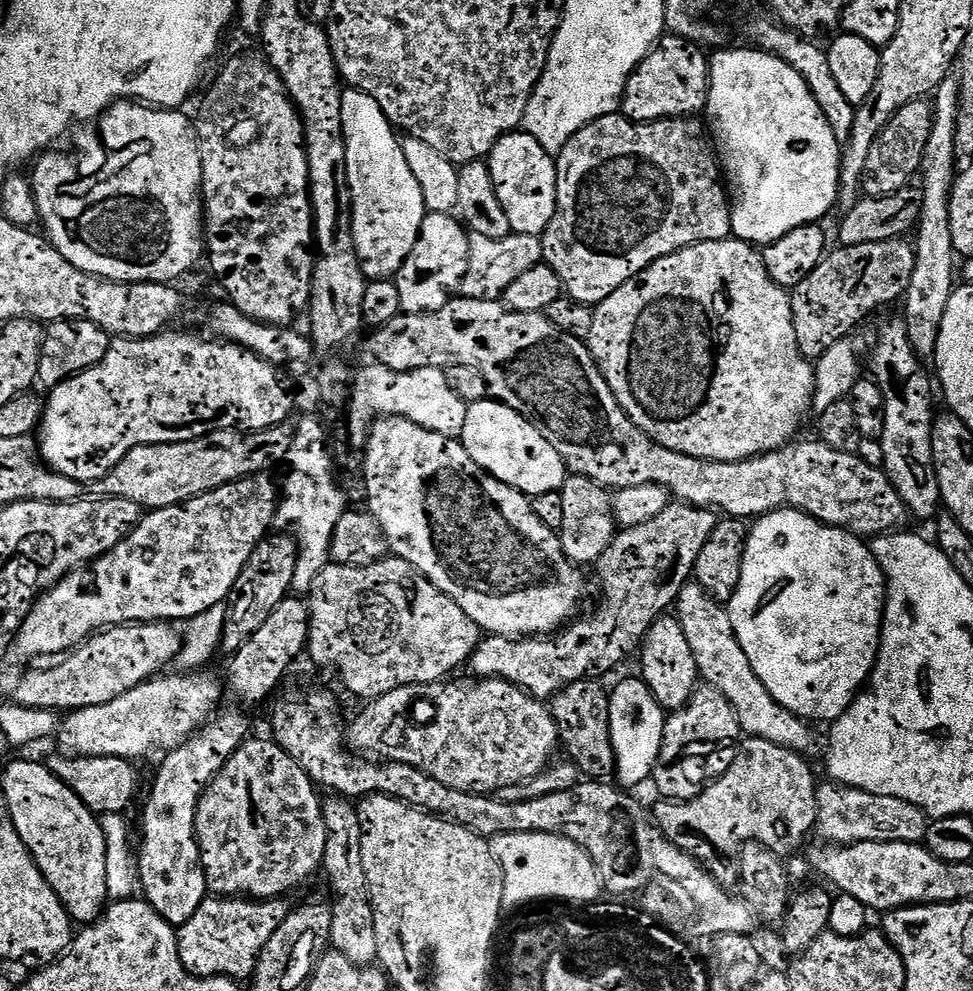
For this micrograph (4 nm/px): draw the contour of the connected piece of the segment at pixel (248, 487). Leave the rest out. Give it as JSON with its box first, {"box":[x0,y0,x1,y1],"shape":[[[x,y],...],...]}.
{"box":[90,474,278,626],"shape":[[[260,474],[255,478],[232,480],[228,484],[218,486],[213,492],[207,492],[206,494],[196,496],[192,500],[186,501],[182,506],[149,511],[147,515],[141,519],[140,523],[135,525],[134,535],[131,538],[125,539],[124,543],[114,549],[114,555],[109,554],[95,561],[94,575],[100,578],[101,588],[100,600],[96,600],[96,605],[98,606],[90,610],[90,622],[93,626],[99,625],[100,620],[102,623],[108,624],[107,626],[124,626],[129,622],[177,622],[176,620],[187,622],[195,616],[200,616],[204,611],[210,610],[212,606],[227,601],[231,594],[232,587],[235,582],[238,581],[238,576],[242,574],[242,570],[250,558],[250,554],[254,554],[256,543],[269,535],[270,529],[273,527],[273,520],[276,516],[278,503],[278,484],[276,488],[275,482],[272,481],[270,477],[271,475],[268,474]]]}

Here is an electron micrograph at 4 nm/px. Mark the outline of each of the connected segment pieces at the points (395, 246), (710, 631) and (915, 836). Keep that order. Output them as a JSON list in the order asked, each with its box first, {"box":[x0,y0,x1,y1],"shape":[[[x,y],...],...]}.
[{"box":[341,90,426,282],"shape":[[[355,90],[345,91],[341,98],[341,126],[345,144],[343,171],[346,174],[348,172],[348,188],[352,191],[352,244],[360,259],[358,267],[372,282],[383,276],[395,277],[414,250],[424,225],[426,209],[422,186],[418,186],[418,178],[414,178],[414,170],[410,170],[410,162],[406,162],[404,146],[397,129],[388,121],[382,106],[378,106],[374,98]]]},{"box":[674,583,812,753],"shape":[[[685,583],[679,589],[674,600],[674,612],[686,634],[686,642],[690,642],[690,650],[696,656],[699,675],[707,683],[713,684],[732,704],[740,723],[741,733],[781,744],[794,752],[807,753],[807,748],[812,744],[812,732],[808,729],[811,727],[801,717],[774,702],[766,686],[762,686],[762,682],[754,674],[734,634],[734,626],[728,617],[727,607],[703,583],[692,583]]]},{"box":[816,782,930,845],"shape":[[[827,782],[821,783],[816,790],[816,807],[818,809],[818,828],[821,828],[826,835],[829,836],[829,841],[835,842],[837,845],[841,844],[857,844],[858,842],[906,842],[907,844],[918,844],[925,839],[927,828],[930,823],[929,813],[925,812],[923,808],[919,808],[917,804],[906,802],[902,798],[890,798],[889,796],[872,796],[868,792],[859,792],[857,788],[845,788],[837,786],[835,783]]]}]

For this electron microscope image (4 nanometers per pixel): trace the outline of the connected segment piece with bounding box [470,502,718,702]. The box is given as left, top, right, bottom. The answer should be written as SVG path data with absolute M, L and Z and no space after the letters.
M672 502L650 522L637 528L617 531L612 544L594 563L600 588L604 591L604 606L600 607L590 619L577 619L561 627L555 634L523 638L489 635L481 639L480 645L472 651L470 657L473 677L505 680L527 692L529 696L535 696L537 700L544 702L572 684L606 675L611 668L618 667L632 651L633 653L637 651L642 637L647 635L656 620L669 611L670 598L675 597L681 585L691 577L688 575L697 567L700 552L706 546L717 523L718 516L715 511L697 508L687 502Z

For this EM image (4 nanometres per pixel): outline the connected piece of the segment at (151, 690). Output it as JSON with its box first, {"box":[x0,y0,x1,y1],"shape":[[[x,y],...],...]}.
{"box":[59,670,222,761],"shape":[[[208,670],[168,675],[161,674],[146,680],[105,704],[75,709],[65,724],[63,721],[62,728],[72,733],[59,733],[61,746],[72,748],[71,755],[76,758],[109,756],[131,761],[155,748],[171,750],[182,746],[209,722],[210,714],[220,700],[222,684]]]}

